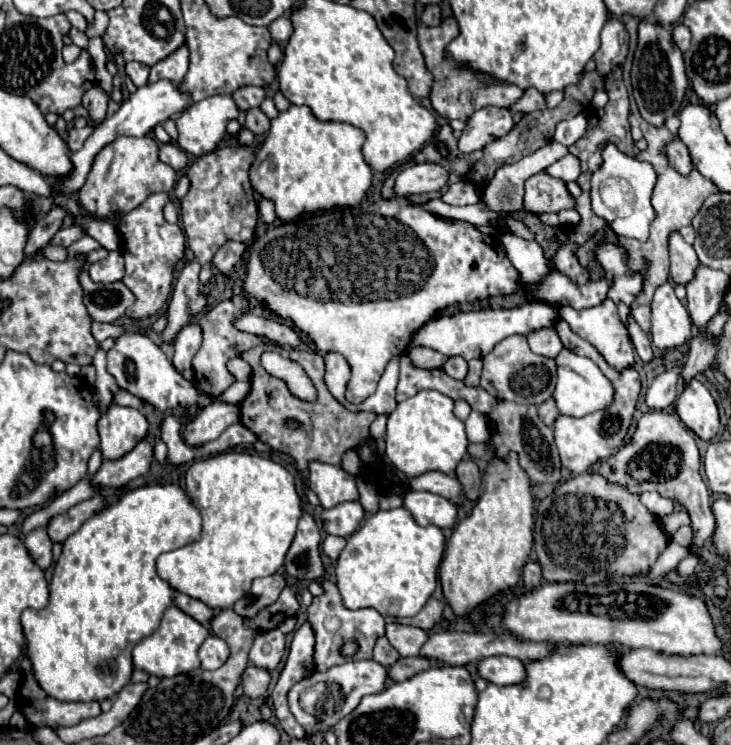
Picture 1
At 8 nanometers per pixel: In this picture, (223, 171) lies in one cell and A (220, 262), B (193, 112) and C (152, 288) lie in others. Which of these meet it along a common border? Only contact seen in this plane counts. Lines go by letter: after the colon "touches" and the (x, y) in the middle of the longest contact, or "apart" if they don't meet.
A: touches (228, 241)
B: touches (205, 153)
C: touches (184, 233)

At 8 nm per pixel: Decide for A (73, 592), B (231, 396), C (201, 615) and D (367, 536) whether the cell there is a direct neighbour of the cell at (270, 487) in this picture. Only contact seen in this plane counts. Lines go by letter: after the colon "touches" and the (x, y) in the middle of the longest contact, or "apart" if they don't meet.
A: touches (184, 545)
B: apart
C: touches (197, 599)
D: apart

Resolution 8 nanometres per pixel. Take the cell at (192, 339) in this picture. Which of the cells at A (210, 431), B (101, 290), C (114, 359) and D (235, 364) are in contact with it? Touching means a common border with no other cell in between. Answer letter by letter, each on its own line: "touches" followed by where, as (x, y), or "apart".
A: apart
B: apart
C: touches (178, 371)
D: apart

